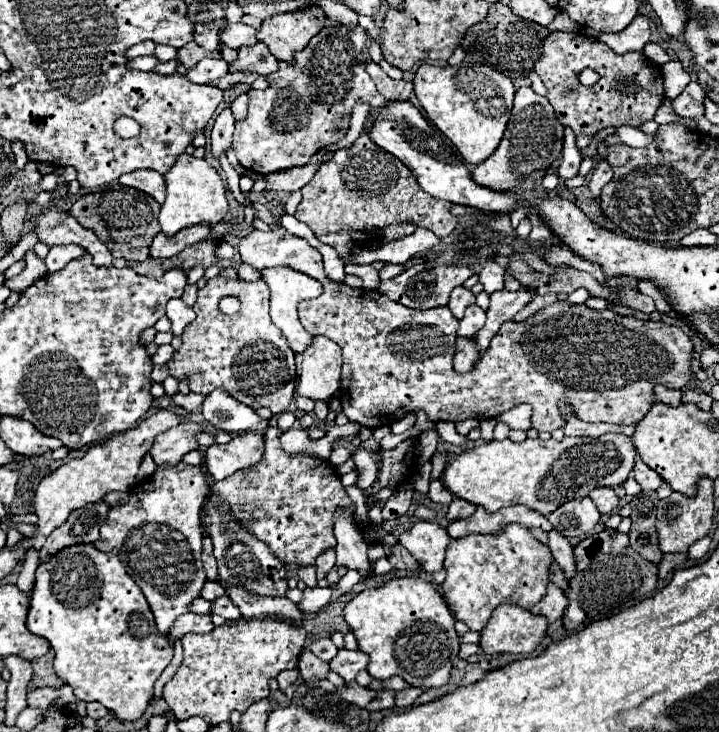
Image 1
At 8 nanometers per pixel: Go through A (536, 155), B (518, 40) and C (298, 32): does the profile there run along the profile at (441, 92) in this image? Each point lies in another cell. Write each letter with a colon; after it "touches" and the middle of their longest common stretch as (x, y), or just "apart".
A: touches (503, 132)
B: touches (490, 67)
C: apart

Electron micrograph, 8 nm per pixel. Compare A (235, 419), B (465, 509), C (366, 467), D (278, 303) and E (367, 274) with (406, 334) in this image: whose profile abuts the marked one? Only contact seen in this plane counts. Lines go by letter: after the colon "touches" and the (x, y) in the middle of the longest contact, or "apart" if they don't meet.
A: apart
B: apart
C: apart
D: touches (303, 300)
E: touches (369, 289)

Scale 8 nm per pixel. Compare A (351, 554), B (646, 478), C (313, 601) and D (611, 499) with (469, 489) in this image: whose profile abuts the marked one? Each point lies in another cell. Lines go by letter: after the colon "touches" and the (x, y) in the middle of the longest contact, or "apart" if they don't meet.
A: apart
B: touches (634, 465)
C: apart
D: touches (599, 486)

